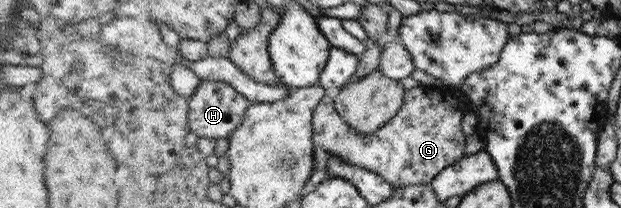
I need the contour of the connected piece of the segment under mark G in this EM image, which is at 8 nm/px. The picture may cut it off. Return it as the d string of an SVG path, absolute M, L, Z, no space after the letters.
M421 84L417 88L405 91L402 108L390 121L387 121L382 129L373 134L360 133L351 126L337 110L336 99L327 95L314 116L314 142L327 153L339 155L339 158L349 161L349 164L355 164L382 175L393 188L430 185L439 173L453 166L465 154L465 134L463 134L461 121L463 110L459 110L459 106L447 106L445 94L439 94L437 88L433 92L433 85Z

